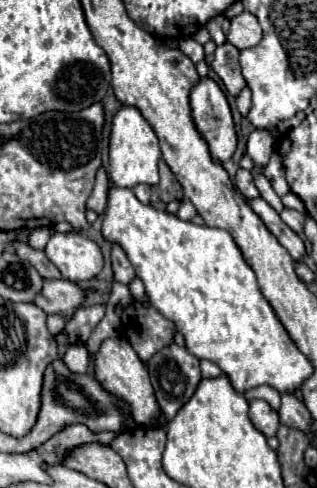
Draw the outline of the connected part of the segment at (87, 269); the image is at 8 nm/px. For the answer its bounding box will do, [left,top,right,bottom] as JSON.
[46,234,104,282]

